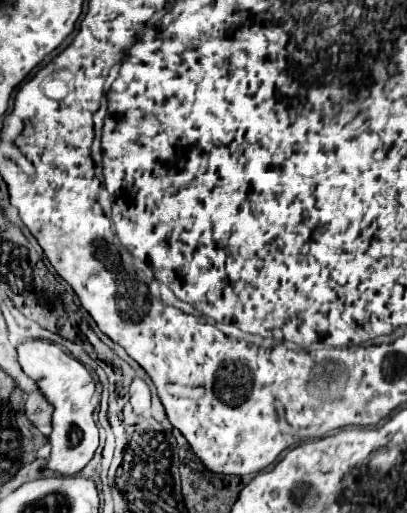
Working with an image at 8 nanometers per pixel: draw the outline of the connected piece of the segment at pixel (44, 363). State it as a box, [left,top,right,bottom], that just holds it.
[18,339,98,477]

